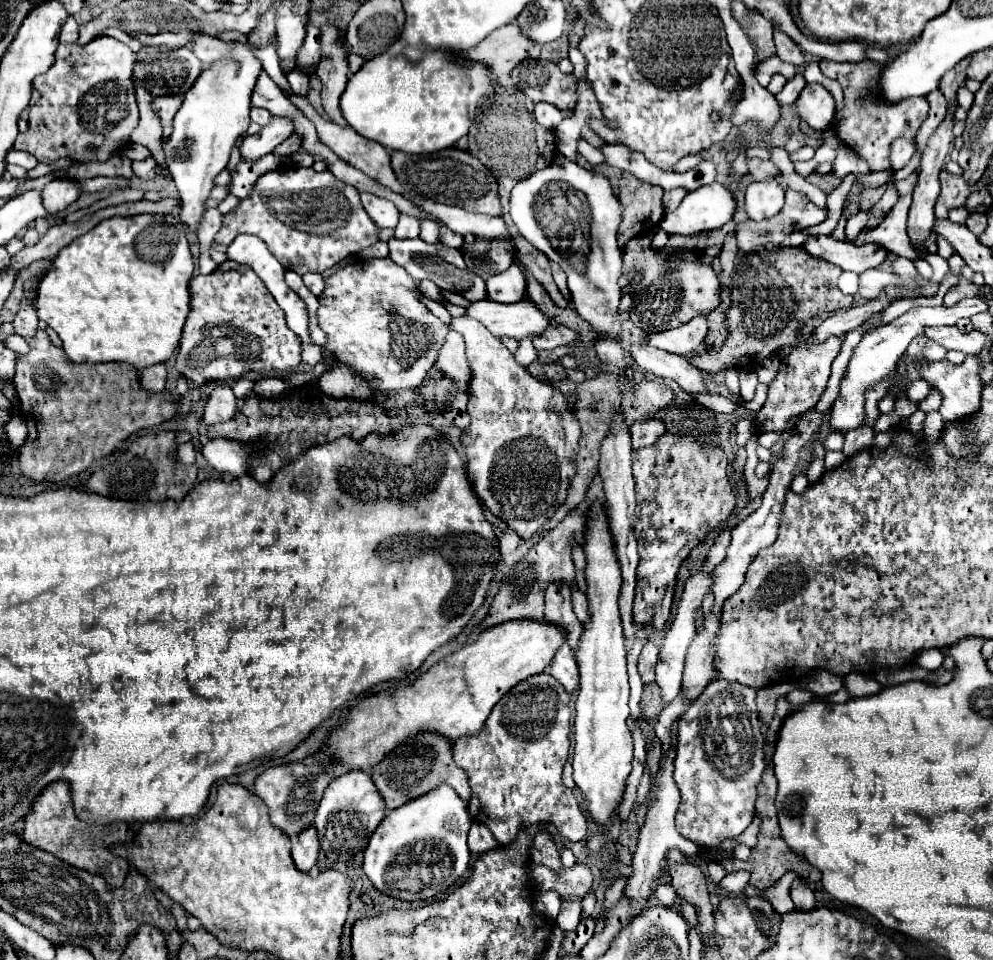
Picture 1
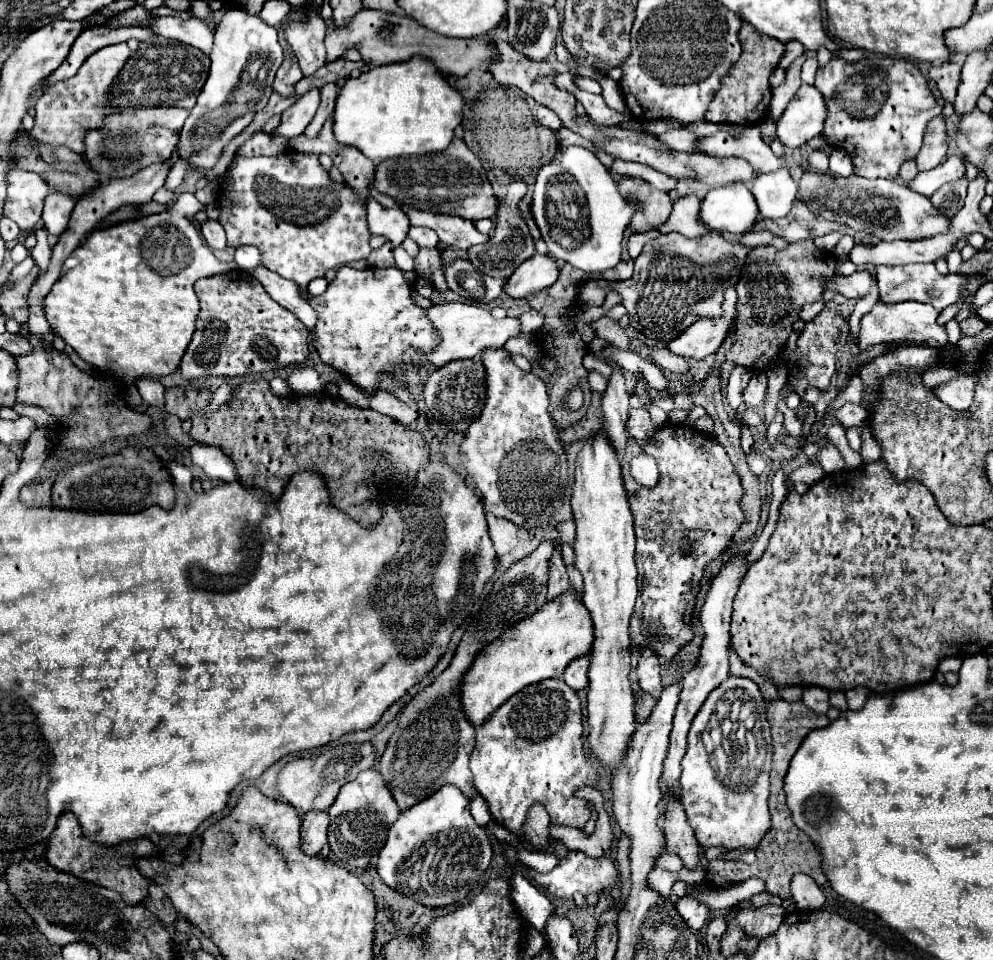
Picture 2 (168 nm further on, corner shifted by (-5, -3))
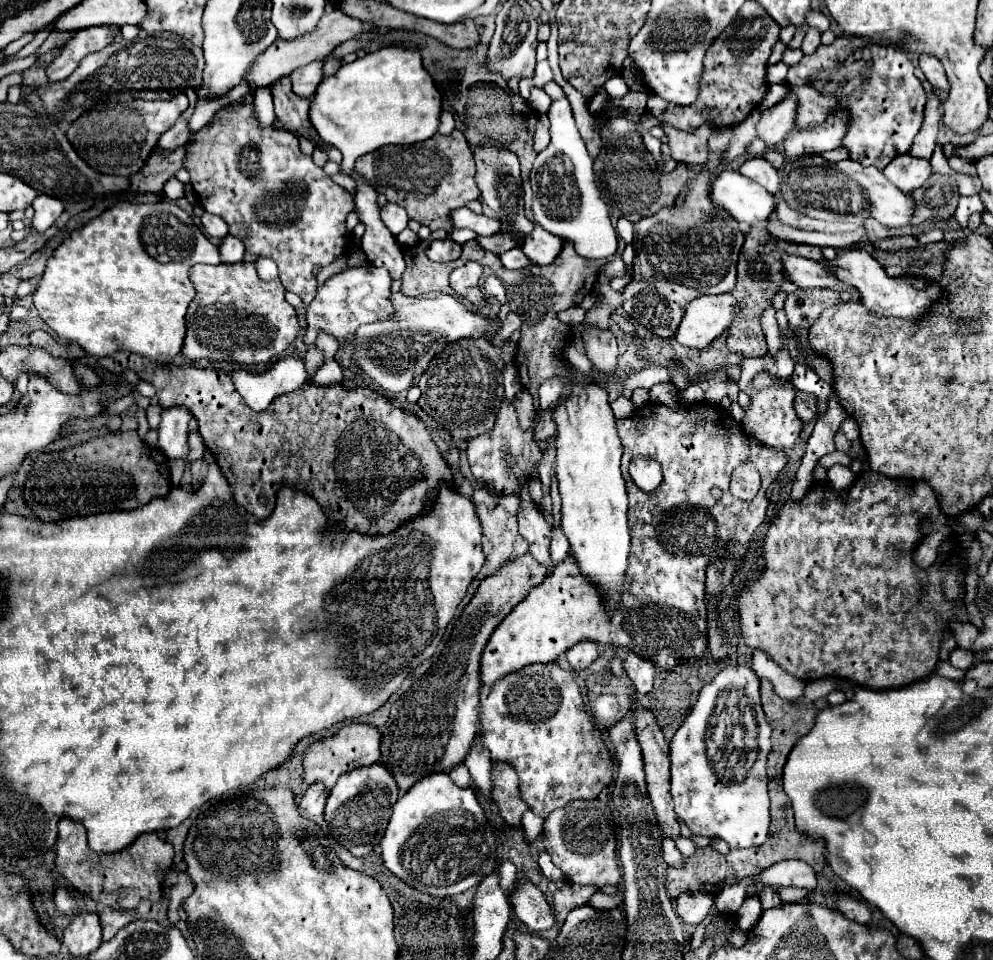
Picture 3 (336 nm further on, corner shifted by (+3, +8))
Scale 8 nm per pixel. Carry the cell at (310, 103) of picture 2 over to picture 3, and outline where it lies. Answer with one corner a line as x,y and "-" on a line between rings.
314,61
314,63
306,65
306,67
296,69
296,71
290,75
294,93
300,95
300,97
306,97
306,99
312,99
316,87
318,87
318,83
324,79
322,67
324,67
322,61

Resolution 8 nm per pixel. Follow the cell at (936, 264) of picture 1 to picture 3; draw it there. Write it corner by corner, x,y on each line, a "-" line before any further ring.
927,80
922,82
922,85
927,92
924,123
922,123
920,133
914,139
914,147
912,147
910,155
930,159
936,139
938,139
938,129
940,129
940,99
938,99
938,95
934,95
933,87

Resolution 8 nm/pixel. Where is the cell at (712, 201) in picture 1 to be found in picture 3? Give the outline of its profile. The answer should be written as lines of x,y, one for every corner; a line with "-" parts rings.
724,169
712,185
714,207
726,209
740,223
768,221
776,209
774,195
738,171

